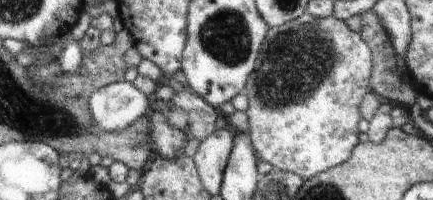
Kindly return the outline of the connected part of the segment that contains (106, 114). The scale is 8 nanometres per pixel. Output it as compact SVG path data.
M127 81L102 86L89 97L91 117L107 133L121 133L147 115L149 98Z

